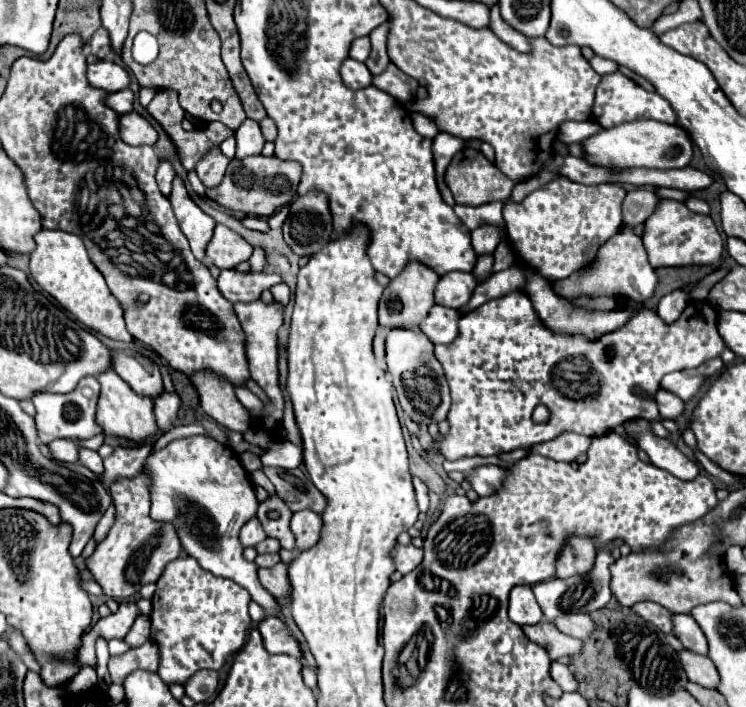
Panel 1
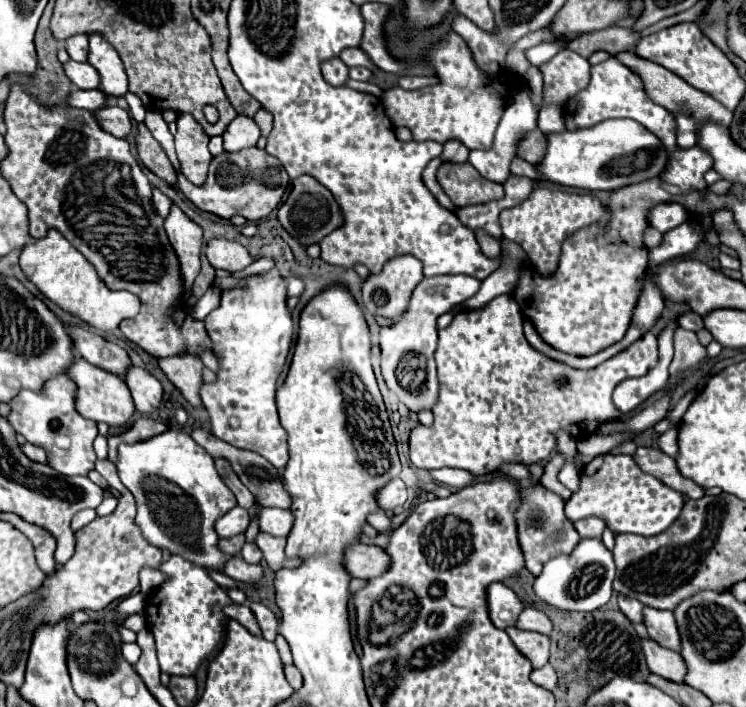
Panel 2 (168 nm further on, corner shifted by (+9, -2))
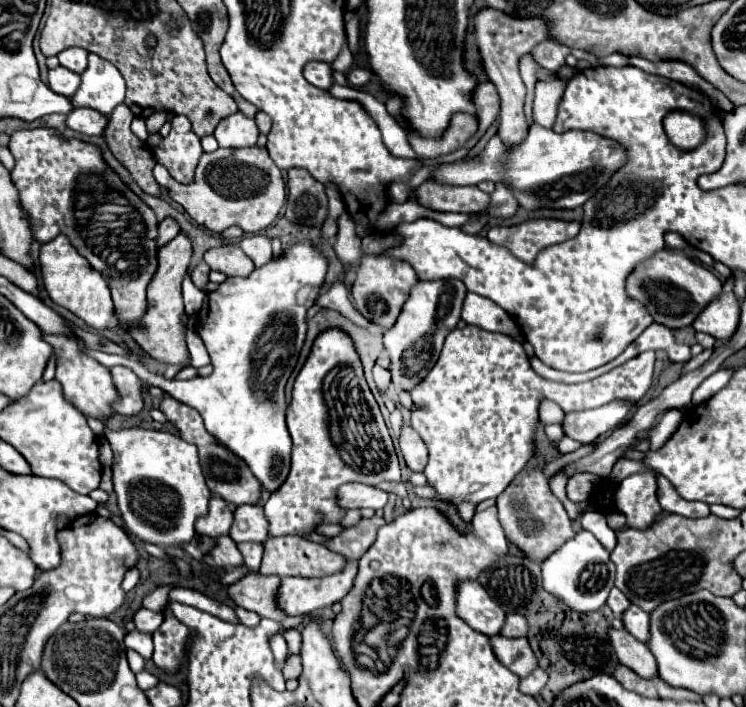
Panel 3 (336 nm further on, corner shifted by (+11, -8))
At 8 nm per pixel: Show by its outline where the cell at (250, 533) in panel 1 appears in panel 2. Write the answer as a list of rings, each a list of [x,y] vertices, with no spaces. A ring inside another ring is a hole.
[[[235,506],[215,522],[215,532],[219,534],[219,538],[231,538],[235,534],[243,534],[247,526],[249,526],[247,510],[241,506]]]

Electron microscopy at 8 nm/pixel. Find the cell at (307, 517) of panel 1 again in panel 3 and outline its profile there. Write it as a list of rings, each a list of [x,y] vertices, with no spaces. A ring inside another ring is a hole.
[[[239,506],[235,510],[235,522],[229,536],[239,542],[265,542],[269,536],[269,520],[265,518],[261,506]]]

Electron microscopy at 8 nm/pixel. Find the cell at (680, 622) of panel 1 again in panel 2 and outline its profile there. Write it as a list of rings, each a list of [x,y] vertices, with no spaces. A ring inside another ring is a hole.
[[[643,608],[643,624],[647,628],[647,634],[657,644],[677,650],[679,652],[679,632],[675,628],[675,618],[669,610],[655,610],[655,608]]]

